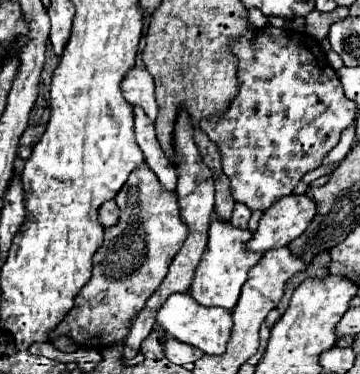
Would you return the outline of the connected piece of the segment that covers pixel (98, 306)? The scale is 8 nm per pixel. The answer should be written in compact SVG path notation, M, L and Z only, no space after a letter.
M146 165L130 173L114 201L120 209L120 219L116 225L104 229L104 241L92 257L92 277L80 289L74 307L56 325L48 341L66 335L86 349L104 349L122 341L130 315L134 315L138 307L144 307L144 295L150 295L150 291L142 291L142 285L146 285L144 289L158 287L158 253L176 253L188 235L178 215L176 195L162 191L156 175Z

